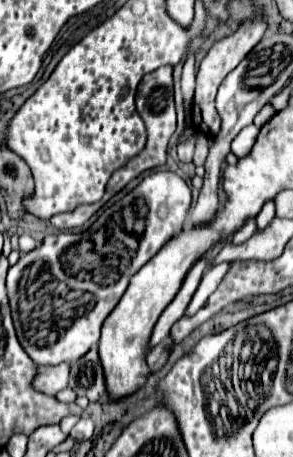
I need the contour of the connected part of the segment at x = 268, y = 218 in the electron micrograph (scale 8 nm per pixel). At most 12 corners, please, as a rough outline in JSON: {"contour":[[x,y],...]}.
{"contour":[[274,202],[266,204],[256,216],[258,230],[274,220]]}

